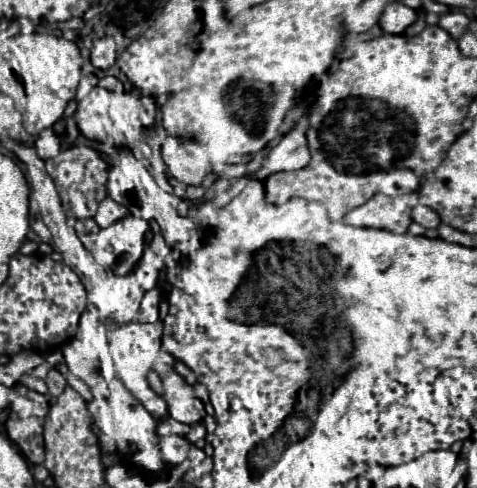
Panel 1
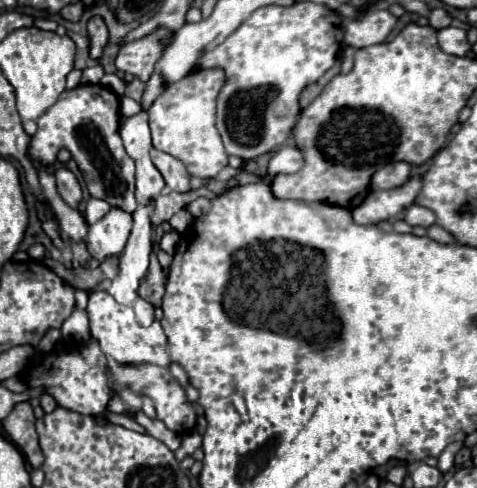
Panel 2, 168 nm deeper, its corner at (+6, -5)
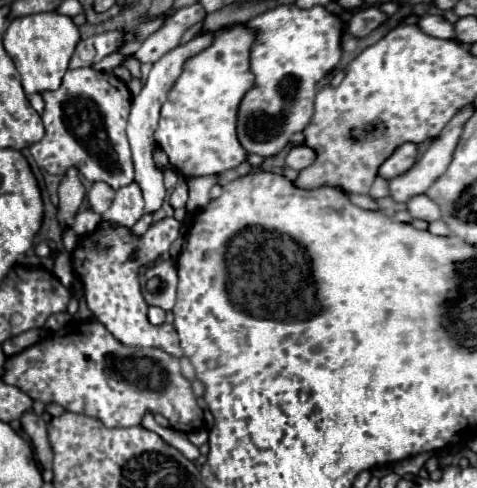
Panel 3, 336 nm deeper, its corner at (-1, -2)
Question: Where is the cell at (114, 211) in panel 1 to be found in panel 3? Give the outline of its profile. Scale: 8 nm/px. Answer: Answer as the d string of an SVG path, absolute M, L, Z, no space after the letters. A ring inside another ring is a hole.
M97 181L97 183L91 187L91 191L87 193L87 199L89 199L91 209L93 209L95 213L99 213L99 215L103 215L103 213L111 207L113 197L115 197L115 191L113 191L107 183L103 183L103 181Z

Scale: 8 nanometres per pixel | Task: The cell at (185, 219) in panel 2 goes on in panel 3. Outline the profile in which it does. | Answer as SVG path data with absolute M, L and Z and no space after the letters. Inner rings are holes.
M165 217L157 223L151 223L149 229L137 237L127 227L113 227L101 223L93 233L83 235L77 247L71 251L71 267L77 279L83 283L85 301L91 313L103 323L123 345L141 345L141 347L163 347L173 357L183 357L179 347L179 337L173 325L151 325L147 319L147 303L141 295L139 269L157 257L161 257L179 235L181 221L175 217Z

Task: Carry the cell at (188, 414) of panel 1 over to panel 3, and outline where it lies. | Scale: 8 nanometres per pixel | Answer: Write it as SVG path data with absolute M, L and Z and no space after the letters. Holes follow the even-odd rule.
M71 321L61 331L43 337L35 345L5 359L5 373L1 377L7 385L15 385L43 403L57 403L71 413L97 417L105 427L133 427L141 425L145 413L163 415L175 431L193 433L203 425L203 411L191 391L191 383L181 375L179 359L157 347L127 347L117 341L99 321Z

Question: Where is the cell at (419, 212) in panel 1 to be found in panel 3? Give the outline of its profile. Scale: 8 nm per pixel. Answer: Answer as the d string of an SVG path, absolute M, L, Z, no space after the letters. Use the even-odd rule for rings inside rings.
M415 195L407 201L407 211L413 219L423 219L427 223L439 219L439 207L427 195Z

